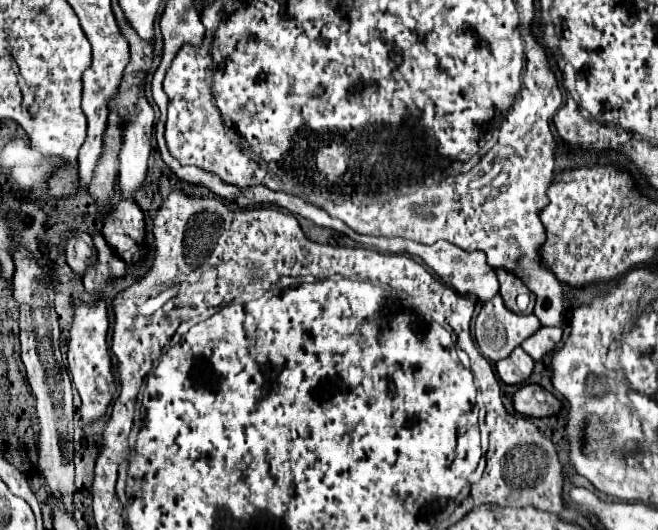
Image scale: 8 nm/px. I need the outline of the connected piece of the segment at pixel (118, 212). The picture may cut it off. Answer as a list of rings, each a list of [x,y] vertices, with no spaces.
[[[121,200],[103,220],[103,238],[113,246],[127,264],[143,260],[141,246],[145,240],[143,212],[135,200]]]

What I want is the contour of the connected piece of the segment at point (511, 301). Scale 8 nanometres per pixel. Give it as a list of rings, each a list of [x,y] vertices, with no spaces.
[[[497,268],[497,278],[499,278],[499,284],[501,284],[499,294],[501,294],[505,306],[507,306],[511,312],[519,314],[517,304],[515,304],[515,298],[517,298],[519,292],[527,292],[527,286],[525,286],[515,274],[511,274],[511,272],[503,270],[503,268]]]

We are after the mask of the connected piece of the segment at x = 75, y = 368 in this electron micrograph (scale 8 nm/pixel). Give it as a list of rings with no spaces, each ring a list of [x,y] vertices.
[[[95,302],[95,304],[81,304],[75,308],[75,318],[71,326],[71,340],[69,340],[69,374],[71,380],[81,396],[81,420],[85,424],[93,424],[101,420],[113,402],[117,384],[113,378],[113,364],[111,364],[111,352],[107,346],[107,330],[109,330],[109,318],[107,318],[107,306],[105,302]]]

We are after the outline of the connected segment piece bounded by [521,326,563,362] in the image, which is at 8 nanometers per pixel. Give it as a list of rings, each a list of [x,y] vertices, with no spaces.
[[[541,328],[539,332],[535,332],[531,338],[527,338],[523,344],[521,344],[521,348],[533,358],[533,360],[541,360],[541,358],[545,358],[547,354],[551,354],[555,348],[557,348],[557,344],[561,342],[561,328]]]

